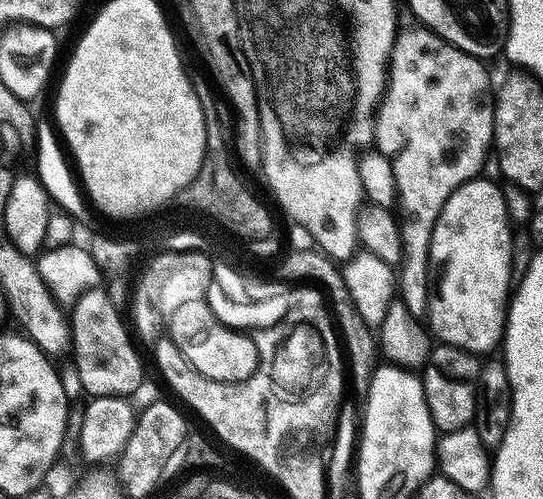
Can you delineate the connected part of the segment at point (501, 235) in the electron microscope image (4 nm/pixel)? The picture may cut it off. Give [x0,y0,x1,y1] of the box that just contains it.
[428,180,513,355]

